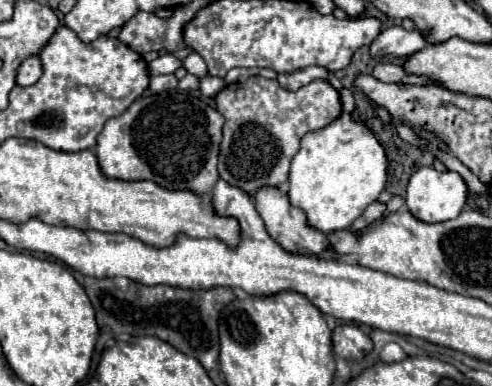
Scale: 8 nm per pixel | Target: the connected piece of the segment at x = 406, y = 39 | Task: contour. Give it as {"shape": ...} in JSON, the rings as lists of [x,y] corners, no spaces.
{"shape":[[[389,27],[385,29],[373,43],[371,53],[373,55],[391,55],[391,57],[409,57],[415,51],[423,49],[427,45],[427,31],[419,29],[403,29],[403,27]]]}

